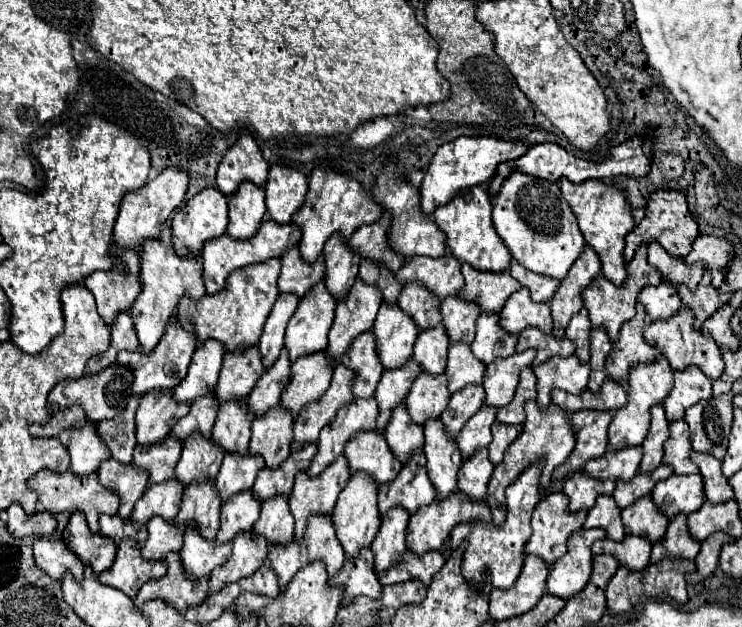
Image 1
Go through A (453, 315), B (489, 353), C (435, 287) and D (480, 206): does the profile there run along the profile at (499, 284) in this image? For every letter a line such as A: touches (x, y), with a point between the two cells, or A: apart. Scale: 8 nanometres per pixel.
A: touches (470, 302)
B: touches (489, 313)
C: touches (462, 279)
D: touches (482, 270)

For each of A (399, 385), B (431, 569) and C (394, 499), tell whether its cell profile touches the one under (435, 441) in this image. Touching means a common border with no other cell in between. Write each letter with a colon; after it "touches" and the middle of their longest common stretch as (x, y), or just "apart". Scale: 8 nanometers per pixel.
A: apart
B: apart
C: touches (428, 476)

